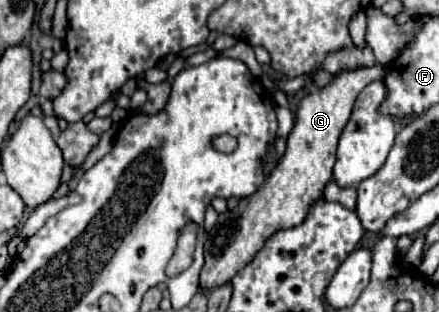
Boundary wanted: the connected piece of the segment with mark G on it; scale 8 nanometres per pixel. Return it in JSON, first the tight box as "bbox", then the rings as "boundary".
{"bbox":[199,64,385,290],"boundary":[[[383,64],[343,70],[335,74],[329,84],[301,98],[293,130],[287,136],[285,154],[279,160],[279,164],[269,172],[269,176],[255,194],[241,198],[235,210],[219,214],[217,224],[209,232],[205,248],[205,266],[201,270],[199,280],[201,288],[211,290],[229,282],[241,268],[245,268],[245,264],[251,262],[253,254],[261,250],[265,238],[269,238],[273,230],[297,226],[303,222],[309,204],[323,196],[323,188],[333,176],[337,142],[345,124],[349,122],[357,94],[369,82],[375,80],[385,80]]]}

